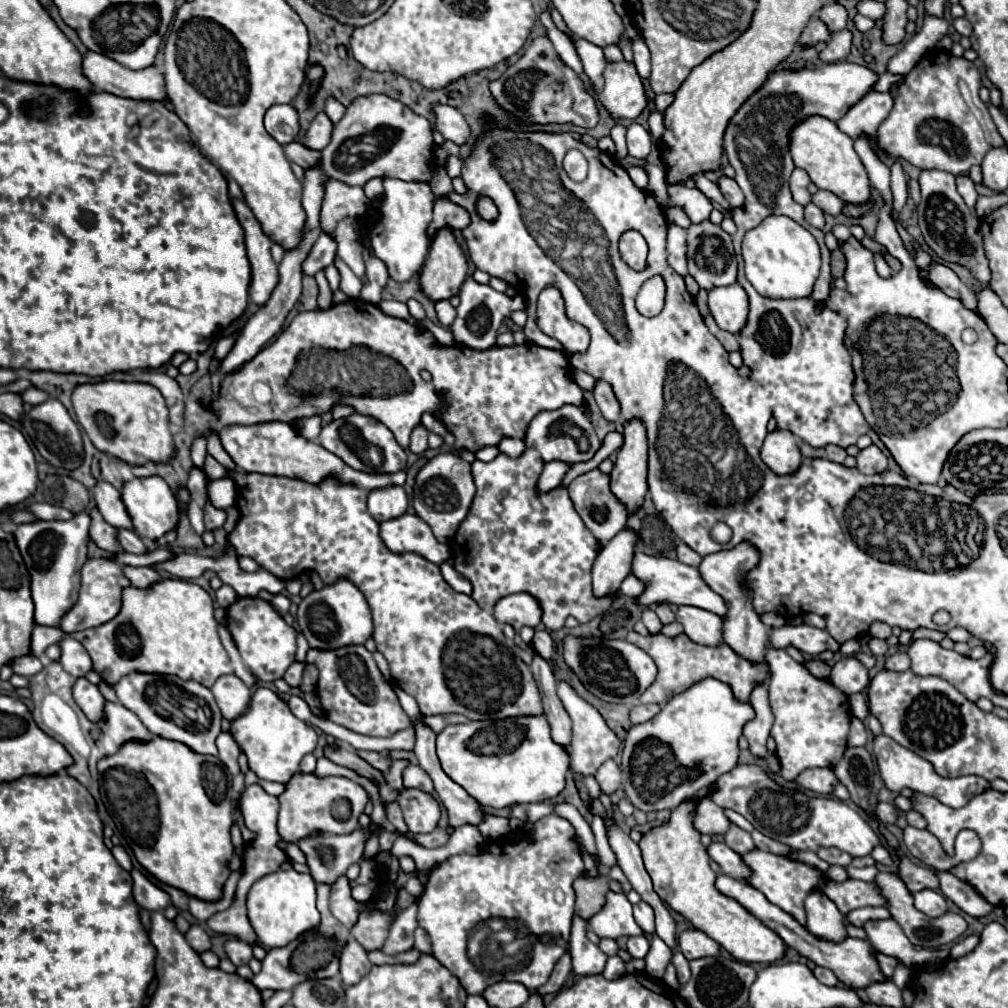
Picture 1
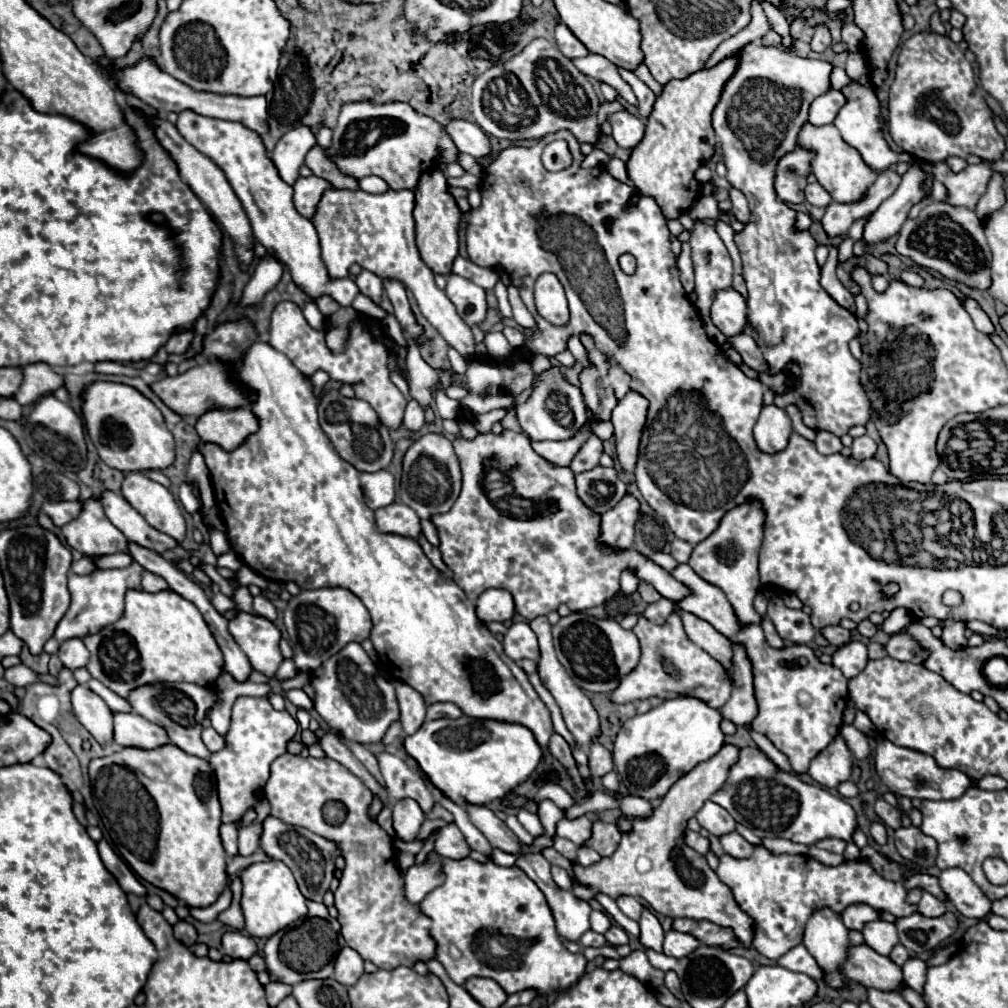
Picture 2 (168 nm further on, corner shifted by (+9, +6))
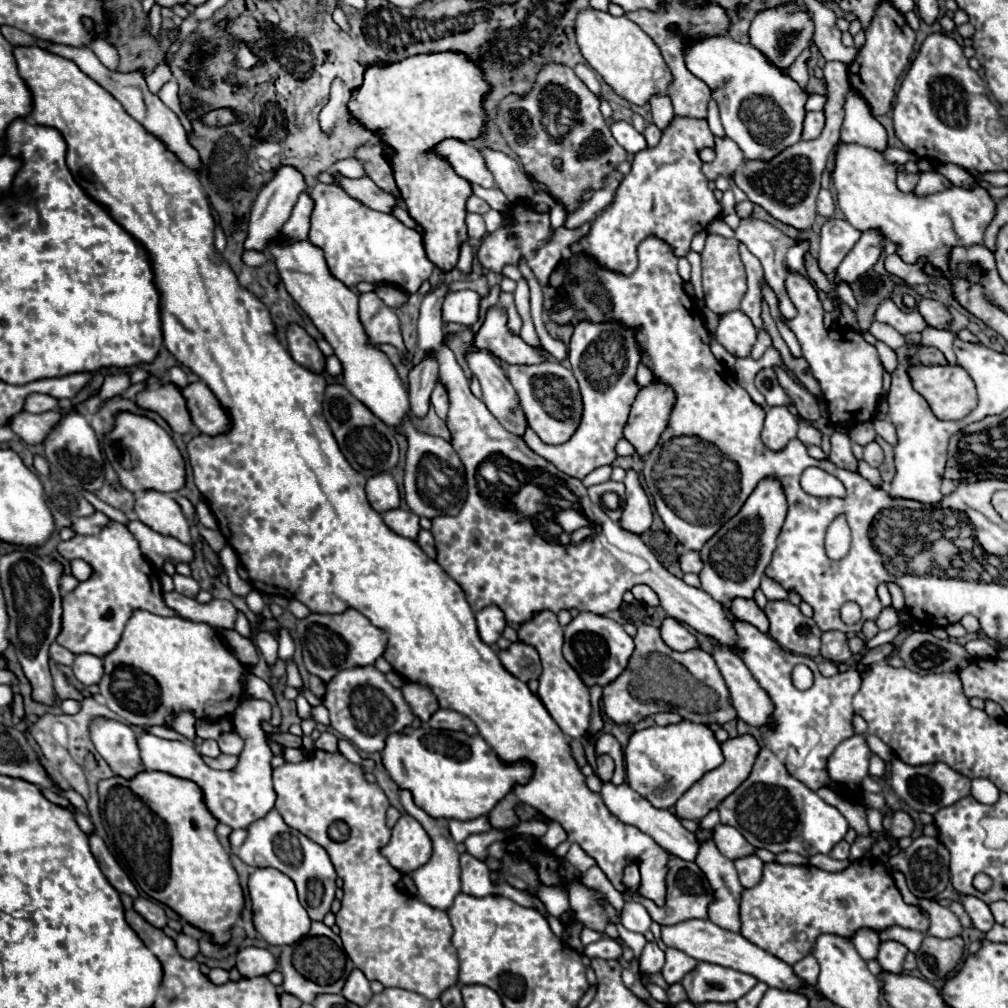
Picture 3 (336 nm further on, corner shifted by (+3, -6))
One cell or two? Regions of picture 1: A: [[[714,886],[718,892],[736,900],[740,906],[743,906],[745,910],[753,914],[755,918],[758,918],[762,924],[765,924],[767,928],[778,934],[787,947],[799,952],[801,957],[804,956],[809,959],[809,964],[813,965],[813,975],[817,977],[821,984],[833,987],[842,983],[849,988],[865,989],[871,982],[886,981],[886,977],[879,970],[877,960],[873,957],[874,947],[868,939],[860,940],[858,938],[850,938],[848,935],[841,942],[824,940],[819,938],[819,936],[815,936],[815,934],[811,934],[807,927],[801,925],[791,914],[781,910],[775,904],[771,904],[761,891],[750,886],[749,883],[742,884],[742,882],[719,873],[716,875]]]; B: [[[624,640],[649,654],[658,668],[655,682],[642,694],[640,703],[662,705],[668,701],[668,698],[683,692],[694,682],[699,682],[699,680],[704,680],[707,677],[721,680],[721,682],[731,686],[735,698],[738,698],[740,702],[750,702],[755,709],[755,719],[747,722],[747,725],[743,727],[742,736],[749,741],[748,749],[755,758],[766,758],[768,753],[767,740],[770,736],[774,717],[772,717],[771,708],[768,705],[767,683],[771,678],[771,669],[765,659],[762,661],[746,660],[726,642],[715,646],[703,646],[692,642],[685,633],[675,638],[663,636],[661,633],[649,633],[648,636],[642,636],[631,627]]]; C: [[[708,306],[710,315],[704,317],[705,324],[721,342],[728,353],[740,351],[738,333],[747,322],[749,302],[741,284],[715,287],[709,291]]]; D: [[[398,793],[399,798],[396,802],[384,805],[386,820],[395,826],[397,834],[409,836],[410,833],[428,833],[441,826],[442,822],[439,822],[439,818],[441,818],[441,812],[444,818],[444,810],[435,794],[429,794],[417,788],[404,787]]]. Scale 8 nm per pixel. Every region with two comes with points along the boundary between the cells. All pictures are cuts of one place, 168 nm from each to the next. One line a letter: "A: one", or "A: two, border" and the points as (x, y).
A: two, border (813, 965), (826, 967), (840, 983)
B: two, border (766, 684), (761, 684), (748, 697), (748, 701)
C: two, border (710, 315), (722, 329), (736, 335)
D: two, border (397, 801), (403, 817), (409, 833)

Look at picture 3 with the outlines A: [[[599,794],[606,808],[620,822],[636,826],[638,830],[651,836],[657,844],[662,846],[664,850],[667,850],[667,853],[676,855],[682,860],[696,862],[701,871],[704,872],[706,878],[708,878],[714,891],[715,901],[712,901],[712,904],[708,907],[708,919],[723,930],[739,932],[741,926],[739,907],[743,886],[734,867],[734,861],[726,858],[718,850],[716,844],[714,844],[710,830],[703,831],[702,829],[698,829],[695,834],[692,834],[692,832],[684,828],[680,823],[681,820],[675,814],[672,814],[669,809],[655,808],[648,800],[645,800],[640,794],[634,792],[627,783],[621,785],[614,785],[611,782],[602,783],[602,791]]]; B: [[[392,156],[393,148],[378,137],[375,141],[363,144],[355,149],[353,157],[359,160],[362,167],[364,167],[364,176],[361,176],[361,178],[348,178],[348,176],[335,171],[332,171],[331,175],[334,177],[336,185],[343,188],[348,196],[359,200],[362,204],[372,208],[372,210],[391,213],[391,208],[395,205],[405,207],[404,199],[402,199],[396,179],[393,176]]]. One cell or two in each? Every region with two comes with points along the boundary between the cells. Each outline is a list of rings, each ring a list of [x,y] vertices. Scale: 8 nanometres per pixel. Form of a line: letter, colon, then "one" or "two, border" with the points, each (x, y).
A: two, border (695, 834), (699, 841), (699, 850), (692, 860)
B: two, border (364, 175), (367, 175), (381, 189), (390, 193), (397, 204)

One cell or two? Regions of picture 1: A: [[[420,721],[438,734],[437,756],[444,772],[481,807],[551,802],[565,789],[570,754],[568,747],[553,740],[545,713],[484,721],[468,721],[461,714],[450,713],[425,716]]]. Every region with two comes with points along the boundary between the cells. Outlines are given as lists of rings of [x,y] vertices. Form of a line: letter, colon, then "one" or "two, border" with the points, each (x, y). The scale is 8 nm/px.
A: two, border (468, 721), (449, 724), (438, 735)

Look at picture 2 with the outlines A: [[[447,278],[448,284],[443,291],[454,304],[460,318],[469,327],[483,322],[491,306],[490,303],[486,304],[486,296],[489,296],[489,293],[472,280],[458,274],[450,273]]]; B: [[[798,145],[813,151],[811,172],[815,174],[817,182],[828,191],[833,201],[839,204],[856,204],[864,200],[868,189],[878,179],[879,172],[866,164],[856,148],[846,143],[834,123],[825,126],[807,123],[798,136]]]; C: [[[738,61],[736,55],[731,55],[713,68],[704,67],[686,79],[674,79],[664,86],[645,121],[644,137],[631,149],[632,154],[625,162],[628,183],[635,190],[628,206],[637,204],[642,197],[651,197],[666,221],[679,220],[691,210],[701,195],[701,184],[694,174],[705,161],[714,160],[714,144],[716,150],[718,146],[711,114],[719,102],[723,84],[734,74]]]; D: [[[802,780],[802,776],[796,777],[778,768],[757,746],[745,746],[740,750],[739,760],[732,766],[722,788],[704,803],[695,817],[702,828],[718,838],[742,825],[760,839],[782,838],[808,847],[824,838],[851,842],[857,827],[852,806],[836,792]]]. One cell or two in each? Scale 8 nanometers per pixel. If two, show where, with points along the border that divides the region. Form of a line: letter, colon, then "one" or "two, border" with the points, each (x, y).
A: one
B: one
C: one
D: two, border (709, 800), (721, 805), (737, 824)

